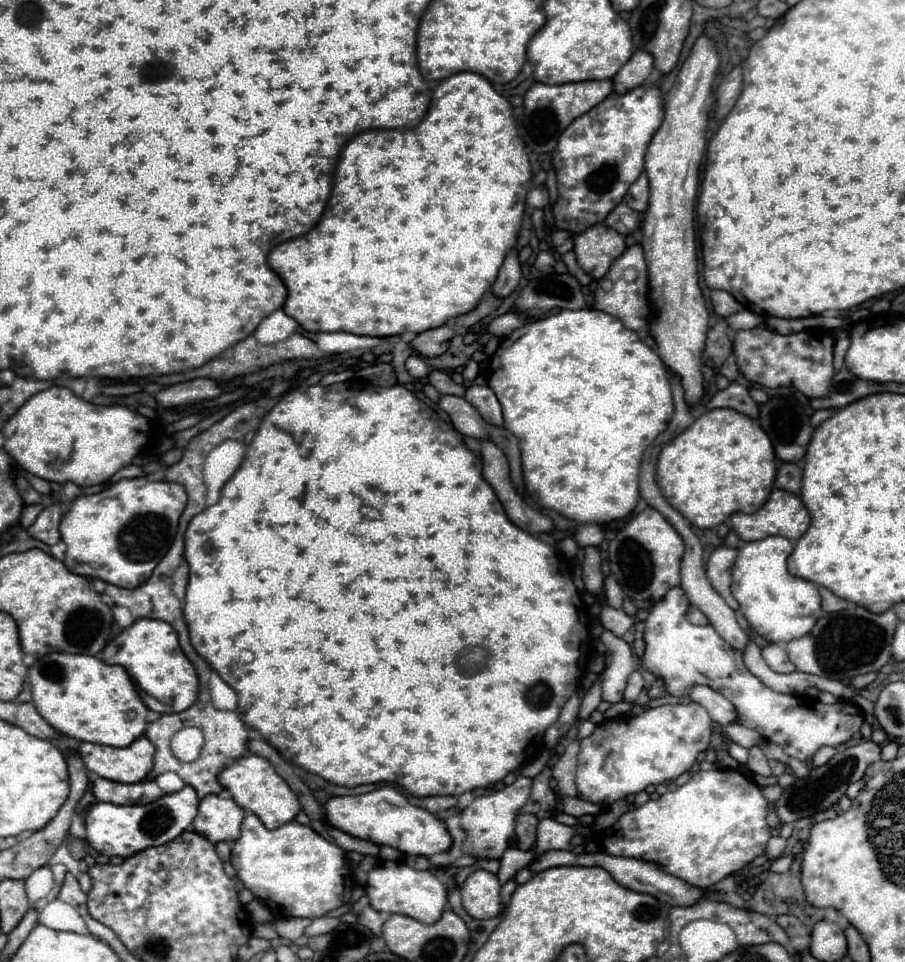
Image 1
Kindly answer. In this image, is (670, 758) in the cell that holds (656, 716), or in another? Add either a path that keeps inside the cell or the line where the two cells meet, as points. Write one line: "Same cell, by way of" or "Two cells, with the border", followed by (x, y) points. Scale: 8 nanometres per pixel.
Same cell, by way of (665, 761)

